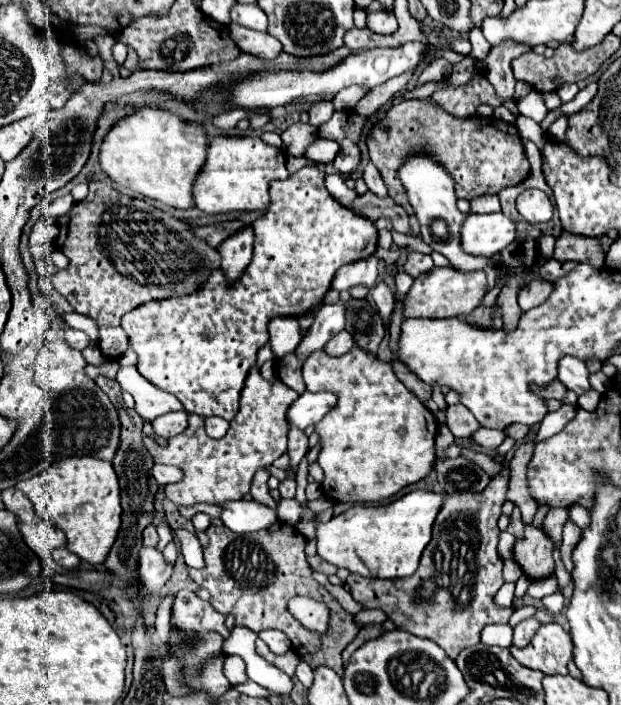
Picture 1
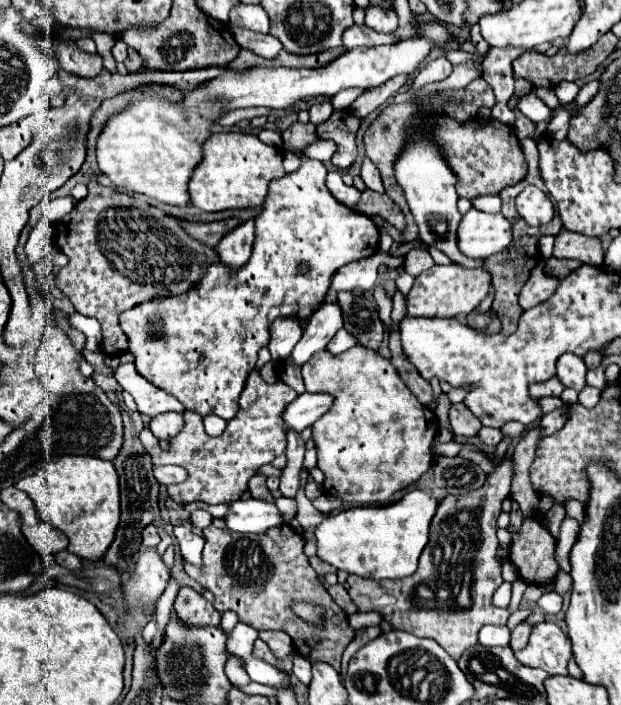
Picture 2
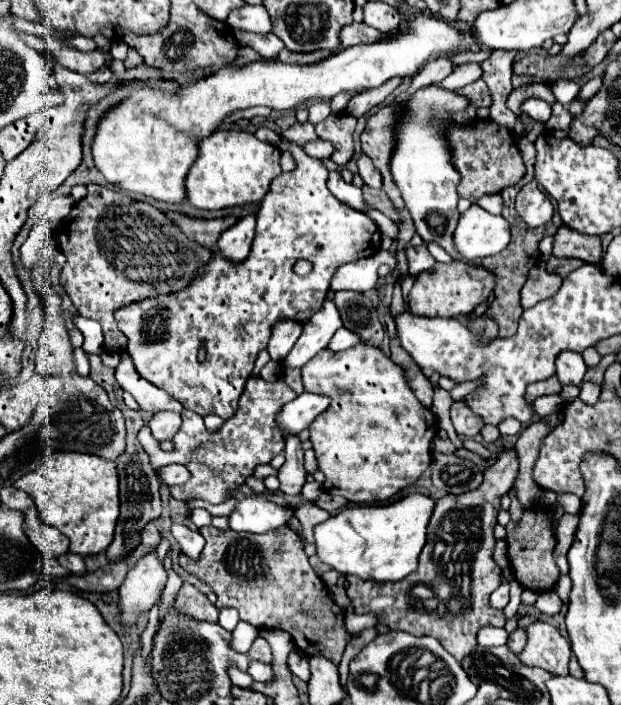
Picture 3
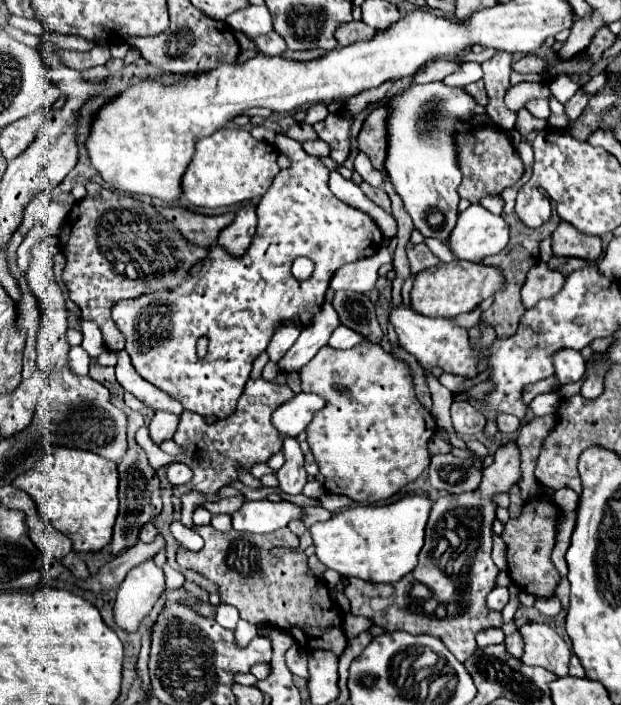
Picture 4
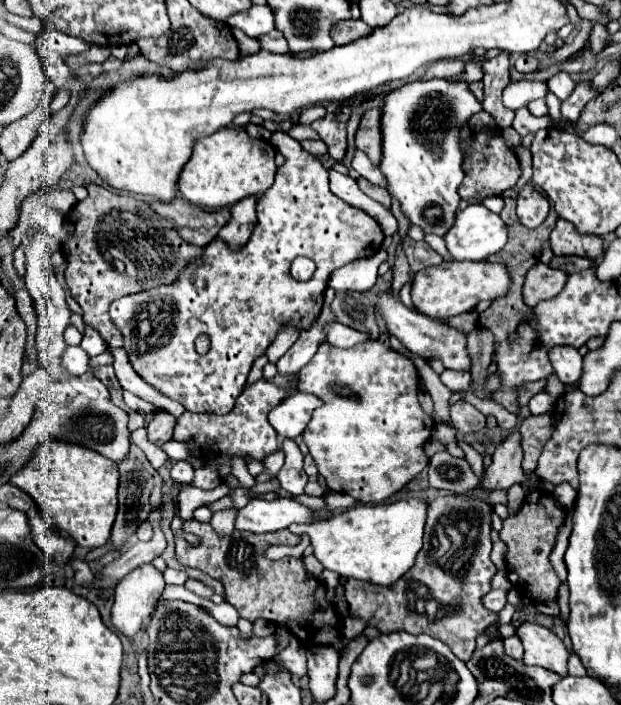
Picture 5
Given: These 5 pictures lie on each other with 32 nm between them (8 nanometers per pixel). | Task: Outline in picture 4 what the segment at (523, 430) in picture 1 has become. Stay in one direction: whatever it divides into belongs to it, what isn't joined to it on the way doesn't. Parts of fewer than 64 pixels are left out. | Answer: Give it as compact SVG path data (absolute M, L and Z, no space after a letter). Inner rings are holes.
M498 414L498 430L502 433L515 433L521 426L521 421L510 414Z

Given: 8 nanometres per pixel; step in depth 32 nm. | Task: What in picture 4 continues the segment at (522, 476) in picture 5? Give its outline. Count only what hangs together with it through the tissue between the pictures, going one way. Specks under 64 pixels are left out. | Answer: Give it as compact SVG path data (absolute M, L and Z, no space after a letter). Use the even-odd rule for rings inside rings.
M512 440L500 446L492 466L482 470L478 490L458 496L448 494L432 504L416 570L394 584L372 584L360 578L348 578L344 592L350 600L350 612L370 618L374 626L386 632L404 630L440 638L460 662L468 660L476 650L476 634L490 626L502 626L500 612L486 608L486 594L494 588L494 578L498 574L490 558L492 522L496 516L492 496L496 492L508 492L520 476L520 448L516 440Z

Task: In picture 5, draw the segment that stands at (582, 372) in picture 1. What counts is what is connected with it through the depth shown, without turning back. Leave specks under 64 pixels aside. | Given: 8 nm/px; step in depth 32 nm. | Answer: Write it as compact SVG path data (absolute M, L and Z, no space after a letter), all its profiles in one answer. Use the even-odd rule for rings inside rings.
M556 346L550 350L550 362L554 372L564 384L574 384L582 374L582 356L576 348Z

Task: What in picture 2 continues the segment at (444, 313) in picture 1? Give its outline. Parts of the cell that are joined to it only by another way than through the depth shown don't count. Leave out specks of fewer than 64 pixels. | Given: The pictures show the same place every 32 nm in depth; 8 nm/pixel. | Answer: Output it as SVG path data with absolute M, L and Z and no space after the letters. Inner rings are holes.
M460 264L448 266L432 266L422 272L406 296L406 312L408 316L426 316L426 318L456 318L470 314L488 294L492 286L492 276L484 268L464 268Z

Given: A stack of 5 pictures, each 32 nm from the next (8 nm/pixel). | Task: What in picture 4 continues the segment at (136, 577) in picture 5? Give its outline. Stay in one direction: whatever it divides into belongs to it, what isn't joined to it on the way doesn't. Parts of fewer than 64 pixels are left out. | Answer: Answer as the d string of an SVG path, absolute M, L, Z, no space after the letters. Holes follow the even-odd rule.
M142 562L132 568L118 586L114 604L114 622L124 632L132 634L150 614L156 600L164 592L164 572L152 562Z

